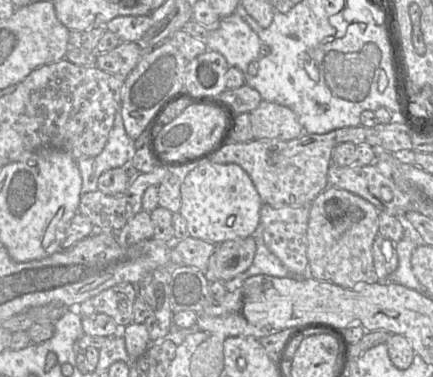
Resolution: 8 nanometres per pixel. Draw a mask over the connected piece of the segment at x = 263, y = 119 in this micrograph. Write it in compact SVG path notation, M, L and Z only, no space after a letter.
M262 100L249 114L255 139L293 140L304 134L297 115L280 104Z

